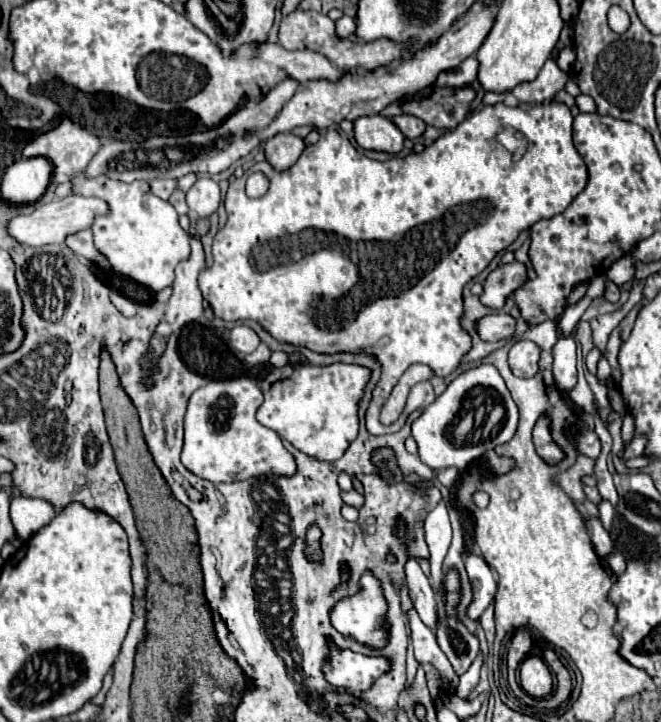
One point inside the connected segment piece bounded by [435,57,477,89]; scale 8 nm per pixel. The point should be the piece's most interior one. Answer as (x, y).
(466, 73)

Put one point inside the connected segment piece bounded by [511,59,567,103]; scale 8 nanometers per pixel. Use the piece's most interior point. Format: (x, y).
(550, 81)

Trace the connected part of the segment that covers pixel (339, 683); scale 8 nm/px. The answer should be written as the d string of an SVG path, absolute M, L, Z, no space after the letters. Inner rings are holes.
M329 643L331 655L325 663L325 677L333 687L349 687L351 691L369 689L373 681L389 669L385 657L365 657L349 649L337 649Z

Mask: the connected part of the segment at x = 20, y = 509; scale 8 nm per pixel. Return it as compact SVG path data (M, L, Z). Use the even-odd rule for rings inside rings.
M13 497L9 517L15 535L25 543L33 533L37 533L45 523L53 519L53 507L47 501L31 497Z

